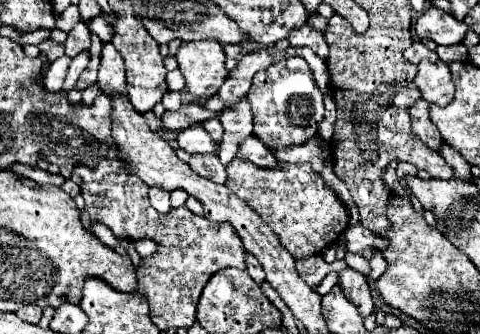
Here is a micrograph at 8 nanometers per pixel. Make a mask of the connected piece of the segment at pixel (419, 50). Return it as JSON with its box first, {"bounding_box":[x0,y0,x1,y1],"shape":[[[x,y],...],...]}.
{"bounding_box":[404,40,438,64],"shape":[[[416,40],[406,52],[404,52],[404,58],[410,60],[412,64],[418,64],[420,60],[430,60],[430,62],[438,62],[438,54],[428,50],[420,40]]]}

